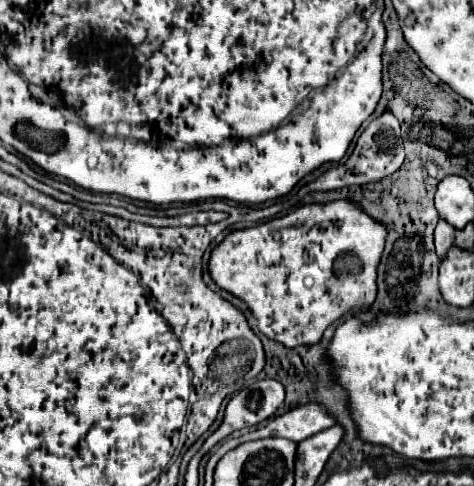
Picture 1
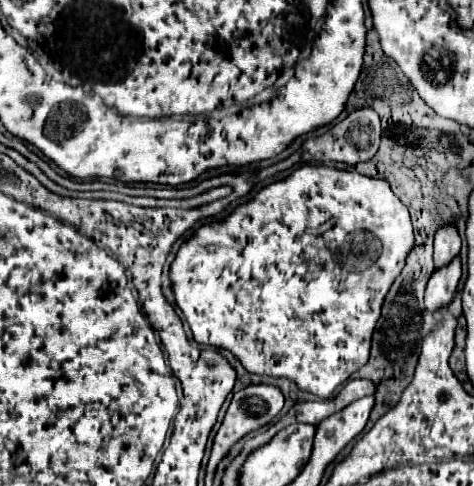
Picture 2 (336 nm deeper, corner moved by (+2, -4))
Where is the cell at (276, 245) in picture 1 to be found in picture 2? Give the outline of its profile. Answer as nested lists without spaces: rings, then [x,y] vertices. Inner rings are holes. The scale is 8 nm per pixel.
[[[305,164],[305,166],[297,168],[291,176],[287,176],[285,180],[279,180],[279,182],[273,182],[273,184],[261,188],[249,202],[243,202],[243,206],[239,204],[227,218],[223,218],[219,222],[203,224],[201,228],[197,228],[193,232],[193,236],[187,238],[181,244],[177,256],[171,264],[169,280],[171,280],[171,288],[173,288],[173,294],[175,294],[175,304],[177,306],[179,306],[179,300],[181,300],[177,296],[187,296],[189,298],[187,312],[185,312],[185,308],[181,308],[181,312],[183,312],[183,316],[185,316],[185,320],[187,320],[191,332],[193,332],[193,340],[197,344],[209,344],[209,346],[215,346],[215,348],[231,350],[249,374],[289,378],[297,384],[299,390],[311,392],[319,398],[329,398],[339,384],[343,384],[355,370],[359,370],[361,366],[367,364],[369,348],[371,348],[371,334],[373,334],[375,324],[381,316],[383,300],[385,300],[391,284],[395,282],[395,278],[403,270],[407,252],[413,246],[415,246],[415,236],[413,236],[413,226],[411,226],[409,212],[407,212],[405,204],[393,194],[387,180],[369,178],[369,176],[361,176],[357,172],[337,170],[337,168],[321,166],[321,164],[319,166]]]

